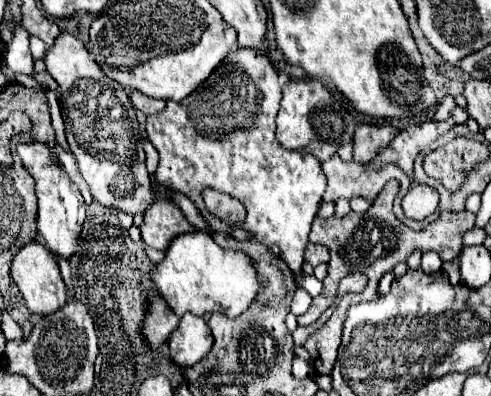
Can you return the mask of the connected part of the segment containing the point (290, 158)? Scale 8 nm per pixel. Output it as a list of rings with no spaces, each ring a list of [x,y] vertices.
[[[238,48],[228,54],[226,60],[212,72],[212,76],[182,102],[166,102],[166,108],[158,114],[148,116],[146,134],[148,140],[160,154],[160,166],[156,170],[156,178],[162,186],[178,190],[186,194],[212,232],[232,232],[232,226],[216,216],[212,216],[202,200],[204,188],[214,188],[238,198],[246,206],[246,220],[242,224],[244,230],[254,232],[254,238],[262,244],[278,246],[280,258],[292,268],[294,274],[300,274],[304,262],[304,250],[308,244],[310,224],[316,218],[318,206],[322,202],[322,194],[326,188],[326,178],[322,174],[320,162],[312,154],[286,150],[274,136],[274,120],[278,112],[278,104],[282,100],[282,90],[278,84],[278,72],[272,68],[270,60],[262,56],[258,50]]]

